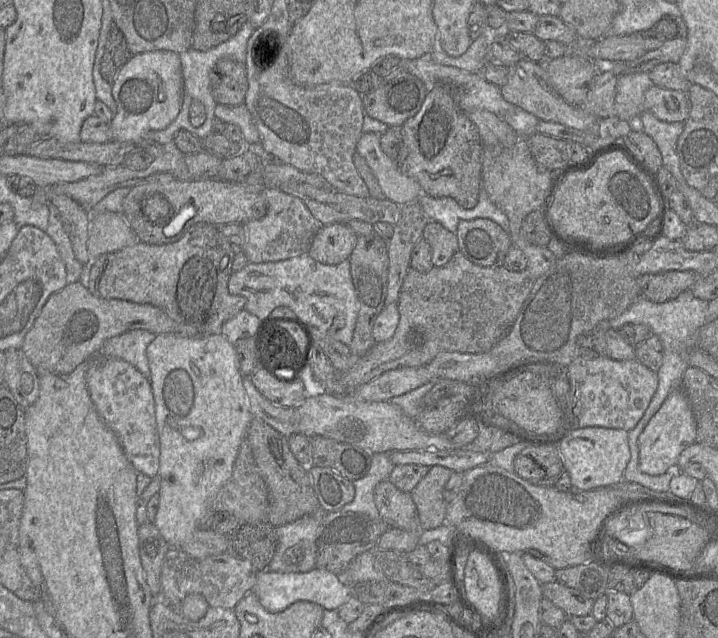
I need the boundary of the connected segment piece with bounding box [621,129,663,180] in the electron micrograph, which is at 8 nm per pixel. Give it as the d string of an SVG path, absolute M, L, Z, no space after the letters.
M636 129L623 136L621 142L628 147L646 173L657 180L657 173L663 164L662 156L653 139L644 131Z

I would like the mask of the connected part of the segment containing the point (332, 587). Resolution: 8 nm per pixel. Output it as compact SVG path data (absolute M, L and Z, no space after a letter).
M318 567L304 573L257 572L253 592L261 605L272 613L282 612L297 601L312 602L325 610L338 610L351 597L350 587L338 575Z

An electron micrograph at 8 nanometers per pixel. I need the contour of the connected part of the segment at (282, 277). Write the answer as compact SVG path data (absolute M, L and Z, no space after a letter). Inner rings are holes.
M305 254L280 261L249 262L243 269L231 274L228 290L233 295L246 298L245 309L260 320L268 319L275 308L284 306L291 309L307 327L315 327L346 345L352 341L359 302L348 259L327 265Z

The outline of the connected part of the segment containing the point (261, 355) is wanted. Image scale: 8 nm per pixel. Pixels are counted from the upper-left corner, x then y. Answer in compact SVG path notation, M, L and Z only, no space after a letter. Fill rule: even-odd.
M270 322L258 330L255 337L259 365L281 381L298 375L298 367L304 363L309 348L309 334L303 325Z

